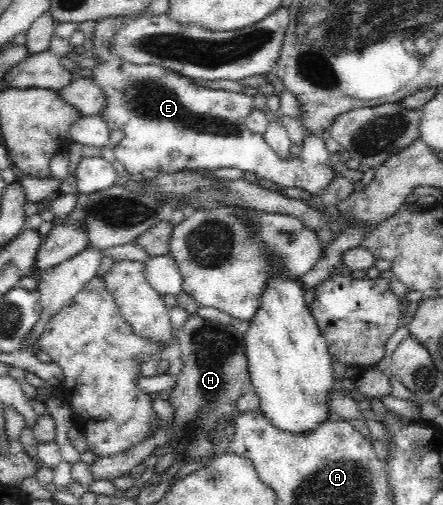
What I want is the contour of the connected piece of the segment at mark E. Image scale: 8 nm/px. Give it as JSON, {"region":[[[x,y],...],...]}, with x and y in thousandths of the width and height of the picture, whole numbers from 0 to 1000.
{"region":[[[244,34],[223,40],[208,67],[208,111],[219,123],[210,139],[210,158],[239,186],[242,206],[223,232],[239,242],[248,257],[273,257],[280,275],[255,295],[260,317],[280,329],[291,345],[312,345],[323,337],[354,337],[361,343],[395,343],[415,335],[488,337],[488,333],[542,333],[555,341],[573,341],[582,354],[609,356],[637,372],[673,368],[713,388],[745,366],[758,350],[743,325],[747,301],[736,295],[725,271],[698,271],[688,297],[675,313],[632,313],[632,307],[600,283],[591,265],[569,261],[553,244],[555,232],[571,220],[573,196],[555,184],[474,176],[447,170],[429,152],[375,133],[350,127],[309,129],[271,119],[242,103],[242,77],[282,38]]]}

